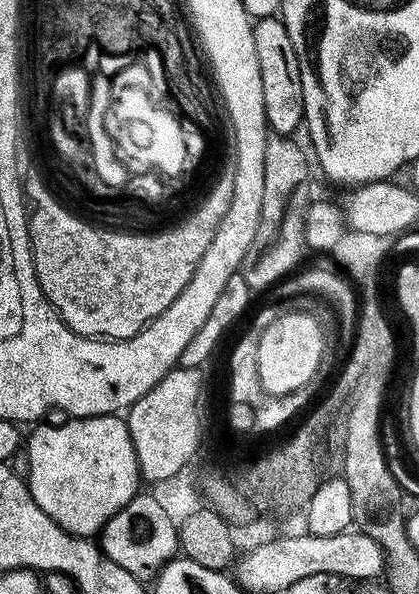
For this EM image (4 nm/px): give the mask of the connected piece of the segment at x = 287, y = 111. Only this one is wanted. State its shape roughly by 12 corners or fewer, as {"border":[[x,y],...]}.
{"border":[[281,17],[259,18],[253,39],[267,127],[303,125],[300,60]]}

